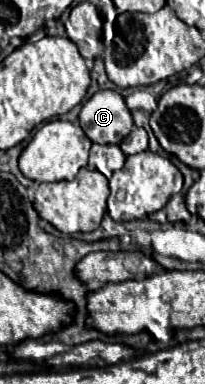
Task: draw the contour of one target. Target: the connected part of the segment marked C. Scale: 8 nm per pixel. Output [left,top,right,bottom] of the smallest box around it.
[79,91,133,143]

